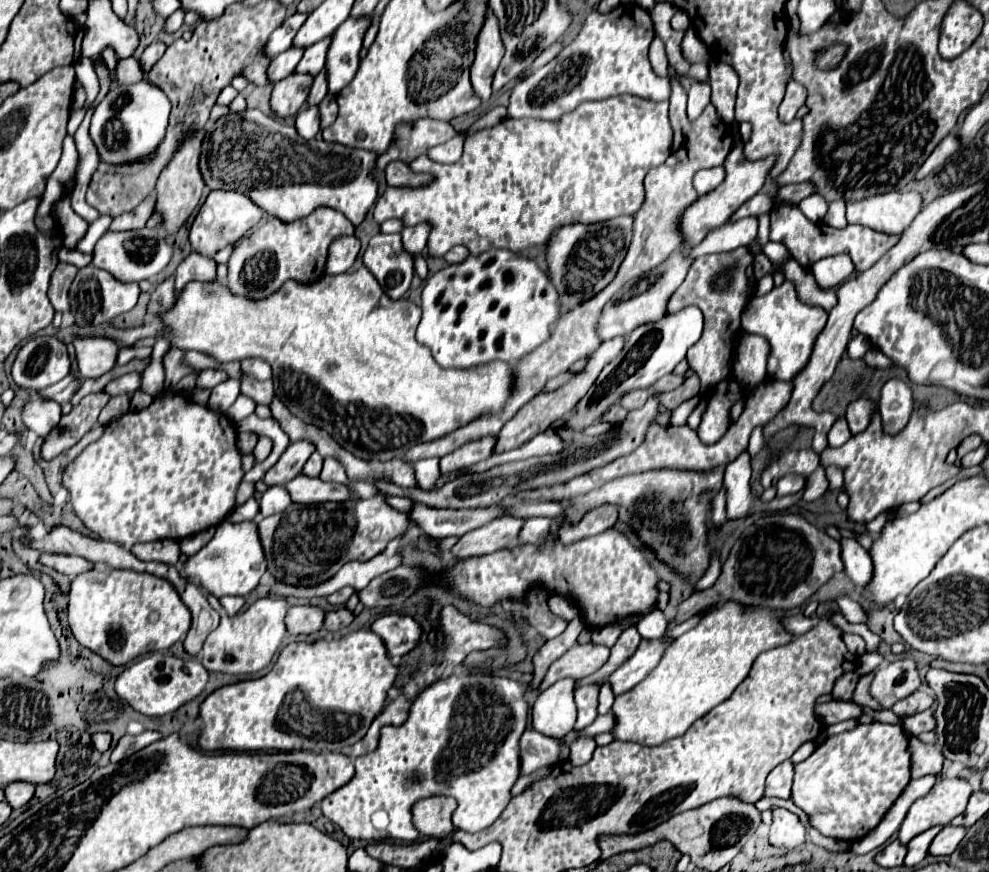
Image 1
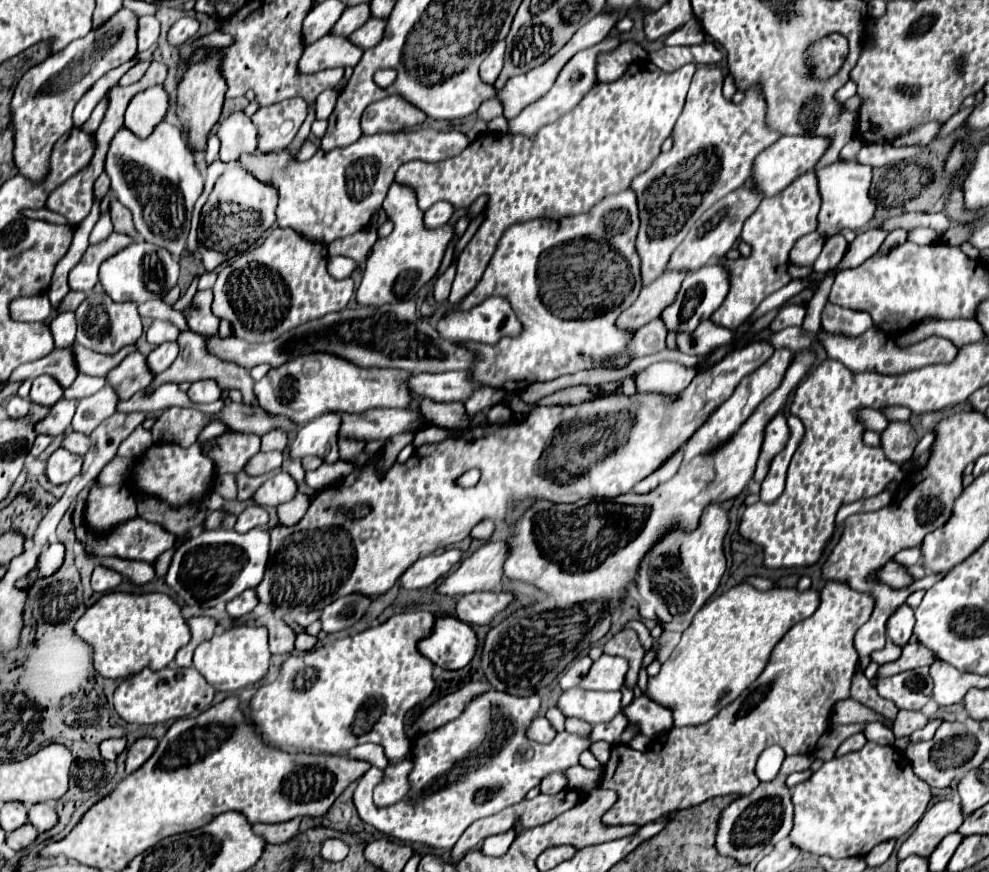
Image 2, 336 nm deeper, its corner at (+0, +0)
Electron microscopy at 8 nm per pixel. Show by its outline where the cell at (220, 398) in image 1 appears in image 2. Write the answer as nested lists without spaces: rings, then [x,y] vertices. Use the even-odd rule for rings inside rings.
[[[203,379],[203,381],[195,381],[189,391],[187,391],[189,399],[195,403],[213,403],[219,399],[221,389],[217,385],[217,381],[213,379]]]

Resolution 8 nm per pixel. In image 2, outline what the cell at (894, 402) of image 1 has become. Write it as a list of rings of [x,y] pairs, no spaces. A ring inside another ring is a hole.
[[[889,423],[889,427],[881,433],[881,447],[885,457],[897,465],[911,461],[913,449],[917,445],[917,435],[911,423]]]

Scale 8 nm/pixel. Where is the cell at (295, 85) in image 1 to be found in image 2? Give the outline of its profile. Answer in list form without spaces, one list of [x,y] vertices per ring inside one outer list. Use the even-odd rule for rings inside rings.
[[[329,33],[305,47],[303,57],[299,61],[299,71],[317,73],[331,67],[347,67],[347,65],[355,67],[361,55],[363,55],[363,49],[353,45],[349,37],[339,37]]]

